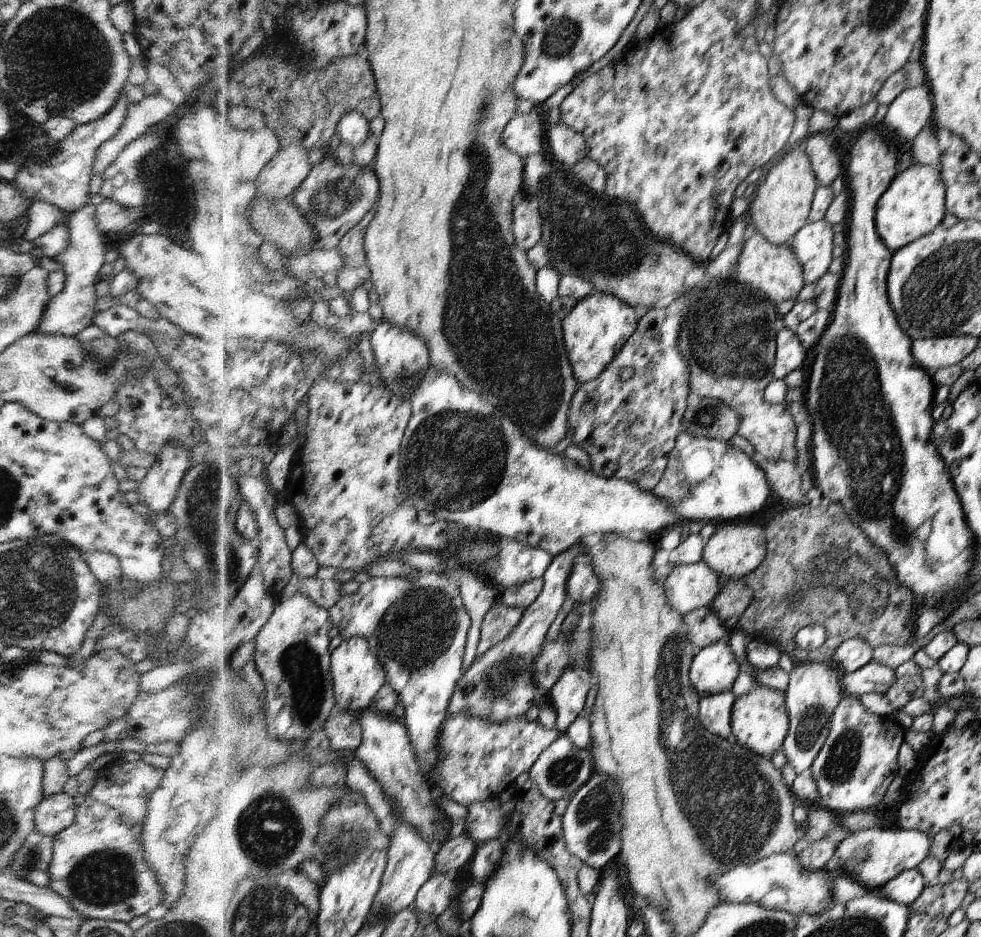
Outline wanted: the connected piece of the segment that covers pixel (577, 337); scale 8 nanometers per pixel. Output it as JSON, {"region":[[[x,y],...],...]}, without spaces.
{"region":[[[592,292],[579,300],[563,319],[566,350],[577,382],[587,383],[600,377],[636,332],[639,322],[632,306],[617,296]]]}

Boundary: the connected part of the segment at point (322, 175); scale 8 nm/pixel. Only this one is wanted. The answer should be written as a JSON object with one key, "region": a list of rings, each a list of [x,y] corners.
{"region":[[[336,152],[325,153],[323,161],[313,166],[310,176],[298,187],[292,198],[299,211],[314,225],[319,236],[317,250],[338,251],[347,234],[374,210],[380,202],[382,182],[374,168],[360,166],[358,162],[345,165]]]}

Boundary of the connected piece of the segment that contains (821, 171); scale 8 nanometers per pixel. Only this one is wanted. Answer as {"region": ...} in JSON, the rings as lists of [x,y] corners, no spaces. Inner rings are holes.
{"region":[[[818,133],[808,134],[803,144],[806,154],[812,160],[818,184],[830,187],[832,182],[842,174],[843,169],[836,150],[826,140],[826,136]]]}

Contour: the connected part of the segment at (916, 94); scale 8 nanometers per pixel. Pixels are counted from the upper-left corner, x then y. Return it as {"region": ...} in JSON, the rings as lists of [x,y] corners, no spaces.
{"region":[[[924,84],[903,90],[889,104],[882,121],[884,128],[913,141],[935,112],[932,99],[932,91]]]}

